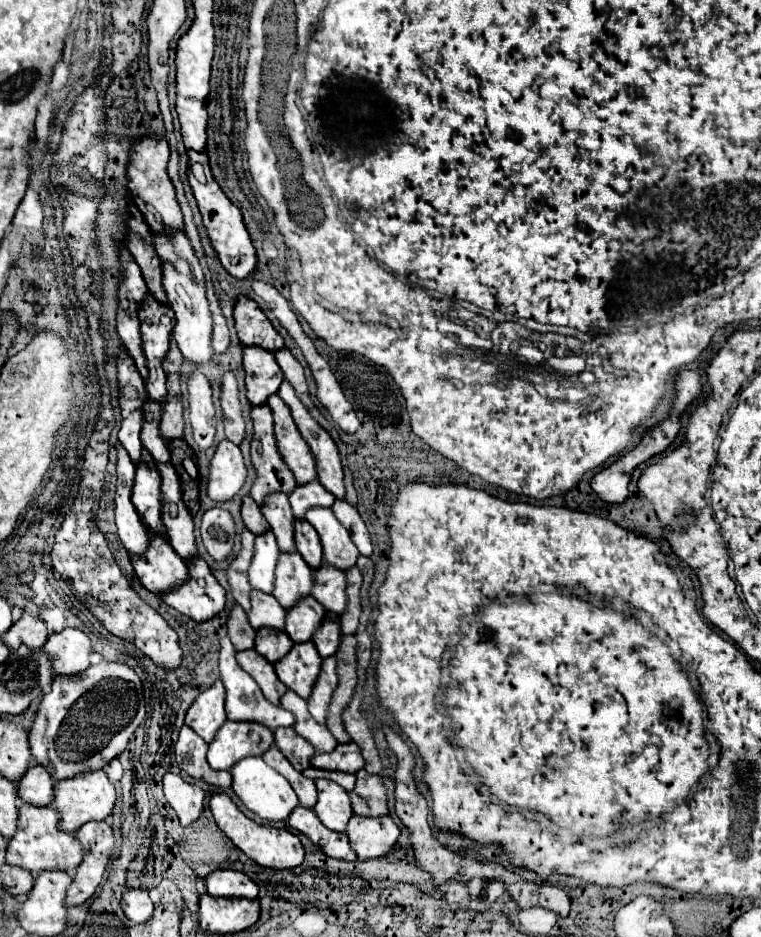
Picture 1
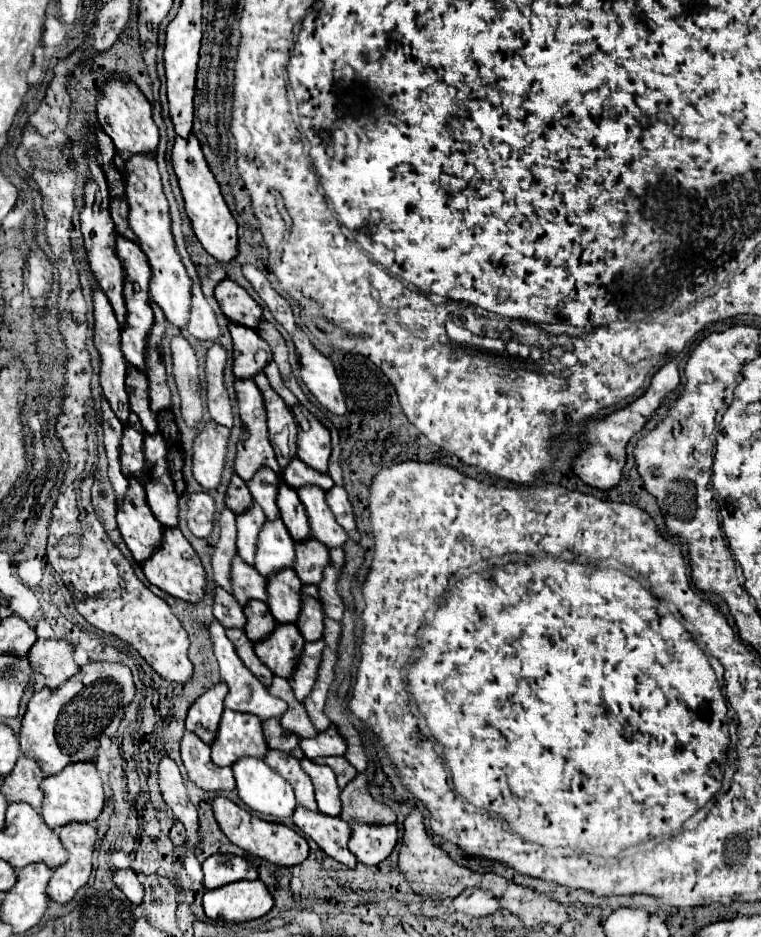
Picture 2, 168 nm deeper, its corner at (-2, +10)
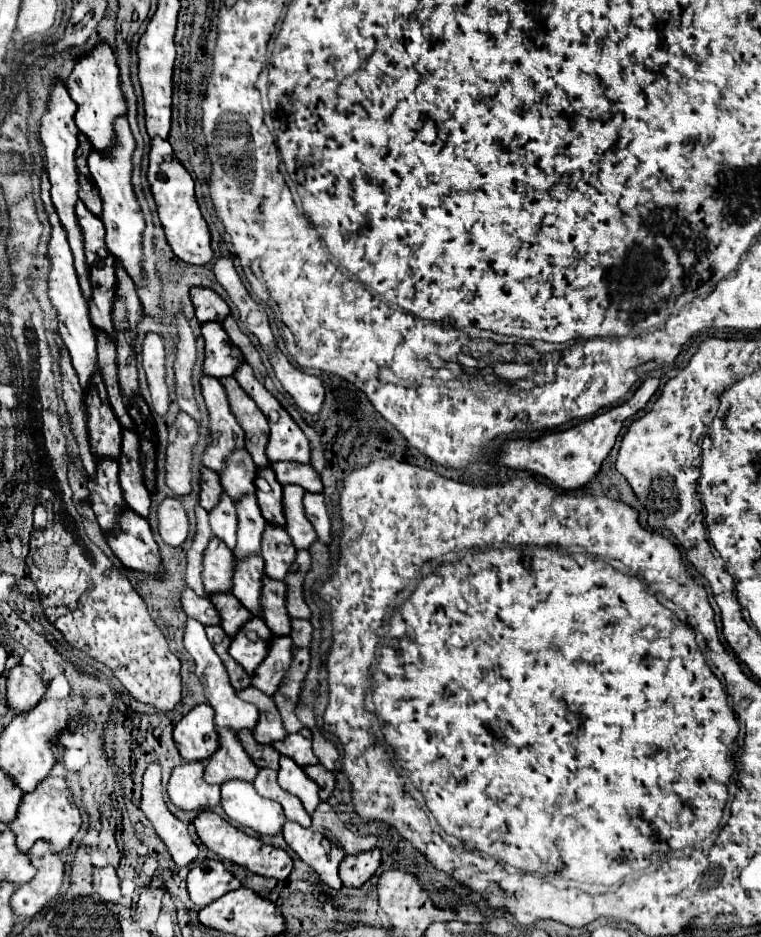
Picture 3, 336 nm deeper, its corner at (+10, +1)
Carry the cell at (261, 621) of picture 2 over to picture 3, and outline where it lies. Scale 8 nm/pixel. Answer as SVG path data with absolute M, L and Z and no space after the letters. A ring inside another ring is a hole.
M212 593L208 595L208 599L218 609L222 619L220 627L226 631L228 637L234 637L234 633L238 633L238 629L246 623L246 619L252 617L252 613L246 611L246 607L232 593Z

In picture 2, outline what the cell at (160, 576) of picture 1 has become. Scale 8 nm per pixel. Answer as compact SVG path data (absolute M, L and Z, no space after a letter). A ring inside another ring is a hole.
M130 480L130 496L126 496L126 508L118 508L116 520L134 560L138 564L150 560L162 544L164 526L150 512L142 482Z

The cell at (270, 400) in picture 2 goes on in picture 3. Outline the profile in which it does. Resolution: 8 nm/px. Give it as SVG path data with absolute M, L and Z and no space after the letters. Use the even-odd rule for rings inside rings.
M222 377L220 383L228 395L230 411L234 413L238 425L244 431L246 451L250 453L252 461L256 463L258 469L270 465L270 461L266 461L264 457L266 437L270 435L270 427L266 425L266 415L254 405L250 397L246 397L246 393L242 393L242 389L238 389L238 383L234 381L234 377Z

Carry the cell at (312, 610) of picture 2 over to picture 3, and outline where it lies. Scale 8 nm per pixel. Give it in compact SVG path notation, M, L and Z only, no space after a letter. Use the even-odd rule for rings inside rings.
M268 575L262 577L262 619L274 635L290 633L290 615L286 613L286 585L282 581L274 581Z

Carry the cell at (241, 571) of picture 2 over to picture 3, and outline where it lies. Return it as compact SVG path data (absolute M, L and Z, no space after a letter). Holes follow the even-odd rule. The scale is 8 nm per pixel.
M212 537L202 559L202 583L206 593L230 591L230 575L234 571L234 555L222 539Z

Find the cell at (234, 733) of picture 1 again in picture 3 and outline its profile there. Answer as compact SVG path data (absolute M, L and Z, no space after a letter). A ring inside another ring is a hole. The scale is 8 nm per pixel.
M218 729L220 747L218 751L206 761L204 779L214 785L222 785L230 779L254 781L258 767L246 757L242 745L238 745L236 733L232 729Z

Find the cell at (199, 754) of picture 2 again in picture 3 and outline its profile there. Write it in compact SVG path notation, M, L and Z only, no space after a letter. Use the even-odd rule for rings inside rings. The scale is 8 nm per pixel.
M186 761L172 771L168 781L168 797L178 809L204 811L220 803L220 787L206 783L202 775L202 761Z

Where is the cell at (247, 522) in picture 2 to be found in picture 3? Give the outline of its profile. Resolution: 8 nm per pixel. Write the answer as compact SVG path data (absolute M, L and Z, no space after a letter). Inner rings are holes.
M222 493L220 503L208 513L210 517L210 527L216 537L220 537L230 549L236 545L236 529L238 529L238 519L236 519L236 509L234 501Z

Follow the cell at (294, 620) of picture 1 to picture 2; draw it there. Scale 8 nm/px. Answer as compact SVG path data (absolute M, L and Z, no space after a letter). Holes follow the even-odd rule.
M282 572L282 576L274 576L274 580L268 580L270 584L270 612L280 624L296 624L302 610L302 582L296 576L296 572Z

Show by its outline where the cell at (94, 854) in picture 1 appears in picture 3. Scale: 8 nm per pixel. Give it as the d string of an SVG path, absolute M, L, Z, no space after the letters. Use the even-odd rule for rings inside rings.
M38 841L28 855L30 863L36 867L36 875L32 881L20 885L10 899L10 907L18 917L34 917L58 895L64 877L64 863L58 853L50 851L50 845Z

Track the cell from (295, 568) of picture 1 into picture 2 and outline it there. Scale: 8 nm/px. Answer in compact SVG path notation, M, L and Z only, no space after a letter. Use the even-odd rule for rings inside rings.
M280 518L274 520L274 524L266 522L266 528L262 528L258 538L258 560L254 568L264 578L270 578L284 568L294 568L294 564L296 546L294 540L290 540L290 532L286 532Z

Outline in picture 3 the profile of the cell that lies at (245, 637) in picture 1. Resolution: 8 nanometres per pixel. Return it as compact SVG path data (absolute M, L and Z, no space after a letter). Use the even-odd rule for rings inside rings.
M184 589L180 595L180 603L182 609L188 617L200 621L202 625L218 625L220 617L218 611L214 609L214 605L210 605L208 597L198 597L192 589Z

